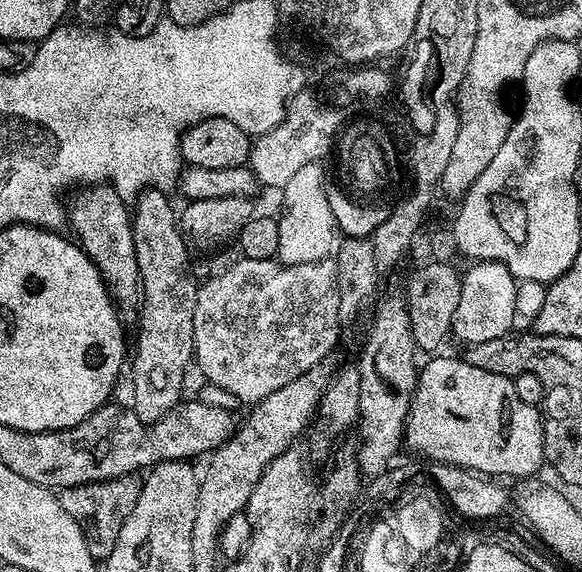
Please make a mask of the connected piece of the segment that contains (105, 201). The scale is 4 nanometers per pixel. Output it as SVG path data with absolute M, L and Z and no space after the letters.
M101 183L91 187L80 187L71 194L72 205L67 210L66 217L84 254L100 269L104 283L108 286L112 300L121 310L139 310L141 307L141 283L138 260L134 249L132 234L132 218L125 200L110 183Z

